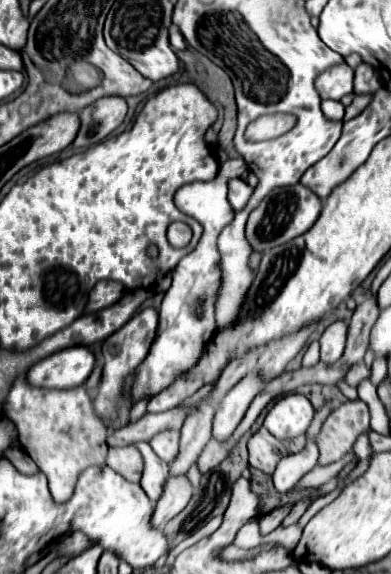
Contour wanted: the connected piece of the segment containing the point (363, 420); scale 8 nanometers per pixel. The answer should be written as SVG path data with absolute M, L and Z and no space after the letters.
M350 400L330 412L318 432L318 466L328 466L352 450L356 438L370 430L368 406L362 400Z

